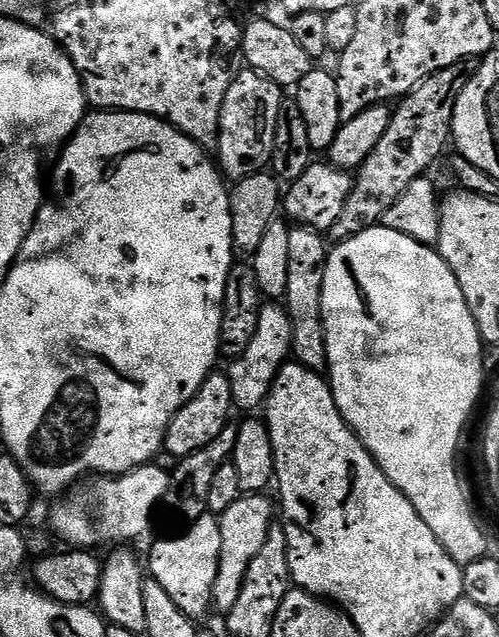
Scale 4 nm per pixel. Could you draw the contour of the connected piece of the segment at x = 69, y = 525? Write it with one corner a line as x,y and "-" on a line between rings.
154,463
130,469
122,475
91,475
71,486
66,495
51,509
50,532
60,542
68,541
75,551
95,551
98,545
131,543
151,525
155,504
167,496
171,474
161,471

